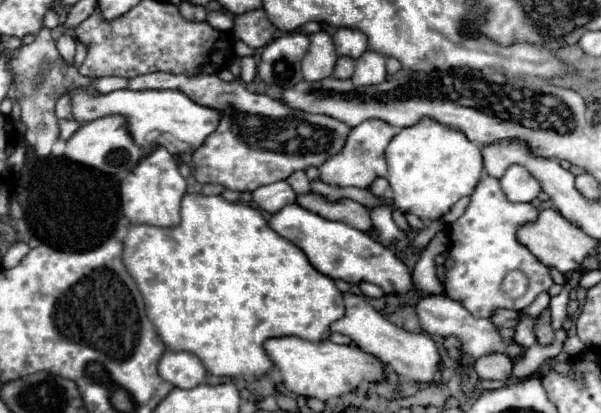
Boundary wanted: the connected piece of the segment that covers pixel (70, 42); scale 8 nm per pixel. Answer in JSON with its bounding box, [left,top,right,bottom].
[58,35,76,63]

